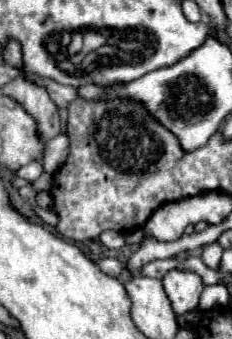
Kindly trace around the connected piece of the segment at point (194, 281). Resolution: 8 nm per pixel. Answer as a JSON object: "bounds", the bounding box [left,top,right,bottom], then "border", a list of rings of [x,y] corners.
{"bounds":[163,268,203,314],"border":[[[173,268],[165,274],[163,286],[175,314],[185,314],[197,308],[199,296],[203,292],[203,282],[195,272]]]}

